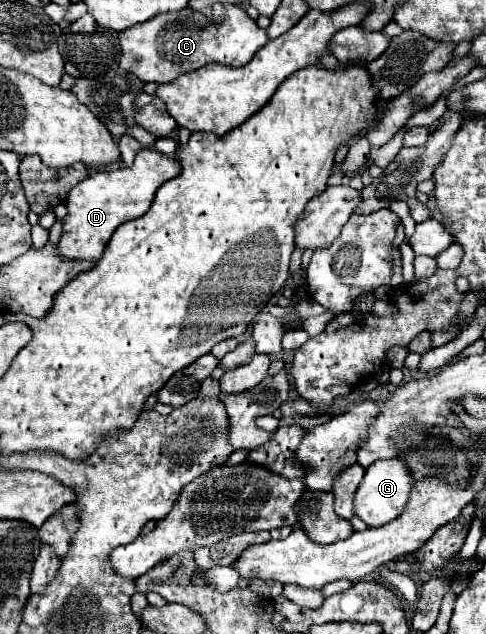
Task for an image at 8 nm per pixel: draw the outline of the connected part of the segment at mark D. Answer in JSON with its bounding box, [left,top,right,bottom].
[58,150,180,260]

